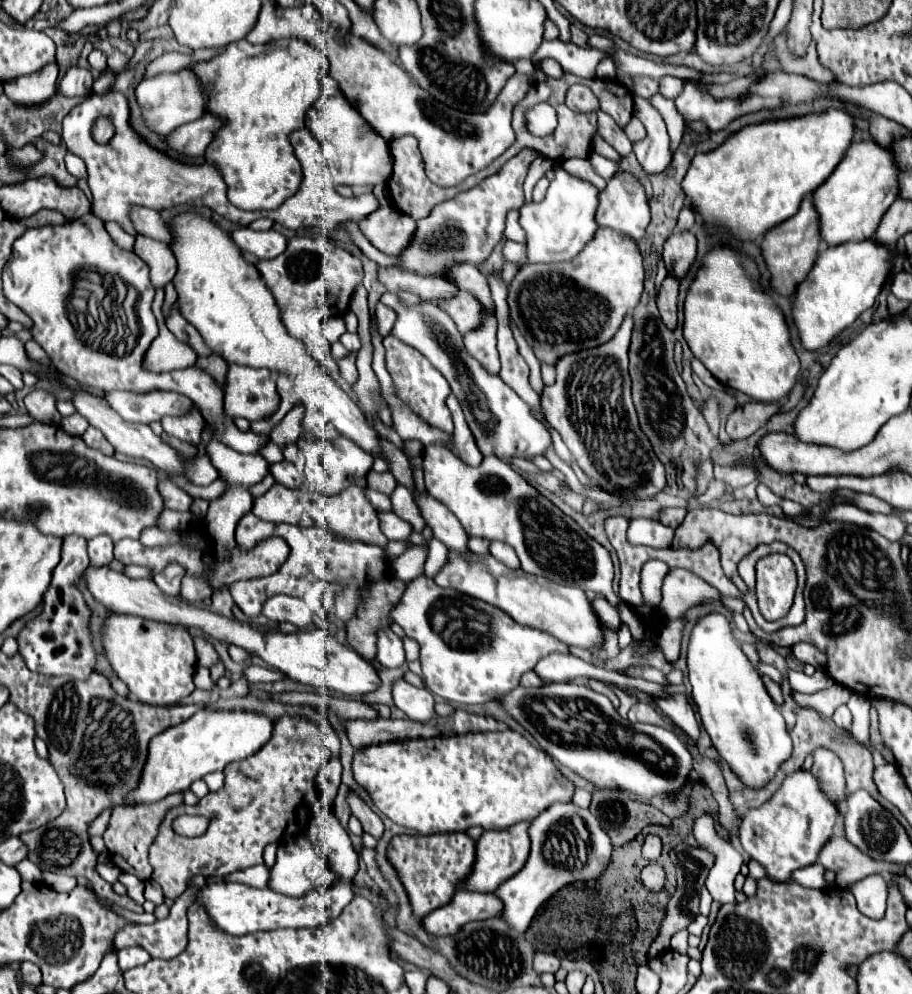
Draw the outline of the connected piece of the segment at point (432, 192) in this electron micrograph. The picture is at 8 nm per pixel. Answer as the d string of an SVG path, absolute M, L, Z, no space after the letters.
M403 135L403 137L393 139L393 141L389 143L389 151L391 151L391 155L393 155L393 175L391 175L391 181L395 183L395 187L391 187L391 183L387 185L389 197L393 199L393 205L395 205L403 215L413 217L415 221L427 217L427 213L429 213L437 203L441 203L441 201L445 201L445 199L451 199L451 197L455 197L457 193L471 189L473 185L477 185L477 183L483 181L485 177L497 173L497 171L501 169L501 165L503 165L507 159L513 157L513 155L511 155L511 149L507 149L501 157L497 157L497 159L495 159L487 169L483 169L481 173L471 175L469 179L465 179L463 183L459 183L459 185L455 185L455 187L445 187L445 189L443 189L443 187L431 183L431 181L427 179L427 175L423 173L421 157L419 157L419 149L417 149L417 139L415 139L413 135Z

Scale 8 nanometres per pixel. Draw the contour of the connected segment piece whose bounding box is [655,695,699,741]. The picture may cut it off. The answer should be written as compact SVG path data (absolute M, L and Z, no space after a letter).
M669 695L667 699L655 701L655 705L683 731L691 741L699 739L699 721L685 695Z

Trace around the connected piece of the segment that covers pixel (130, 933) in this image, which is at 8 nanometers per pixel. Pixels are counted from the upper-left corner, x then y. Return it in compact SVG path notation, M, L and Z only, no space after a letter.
M189 887L171 907L171 913L163 921L153 925L125 925L115 933L115 949L123 947L143 947L151 957L173 959L187 947L187 907L197 889Z

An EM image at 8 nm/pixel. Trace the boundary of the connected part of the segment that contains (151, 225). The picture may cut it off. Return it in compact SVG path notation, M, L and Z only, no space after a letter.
M135 207L133 213L131 213L131 219L133 219L135 229L137 229L141 235L171 245L173 235L171 235L167 223L161 219L161 215L159 215L157 211L153 211L153 209L143 209L143 207Z

